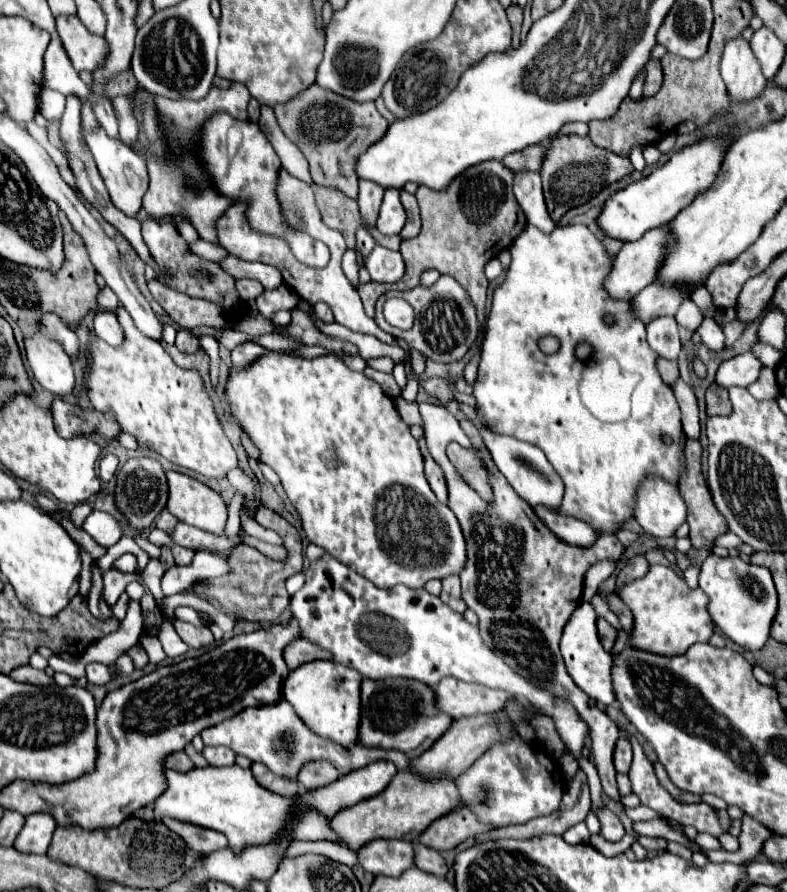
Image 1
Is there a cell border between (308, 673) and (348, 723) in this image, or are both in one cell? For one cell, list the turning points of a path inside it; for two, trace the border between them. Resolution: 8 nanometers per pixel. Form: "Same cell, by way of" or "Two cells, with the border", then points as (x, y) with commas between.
Same cell, by way of (335, 718)

